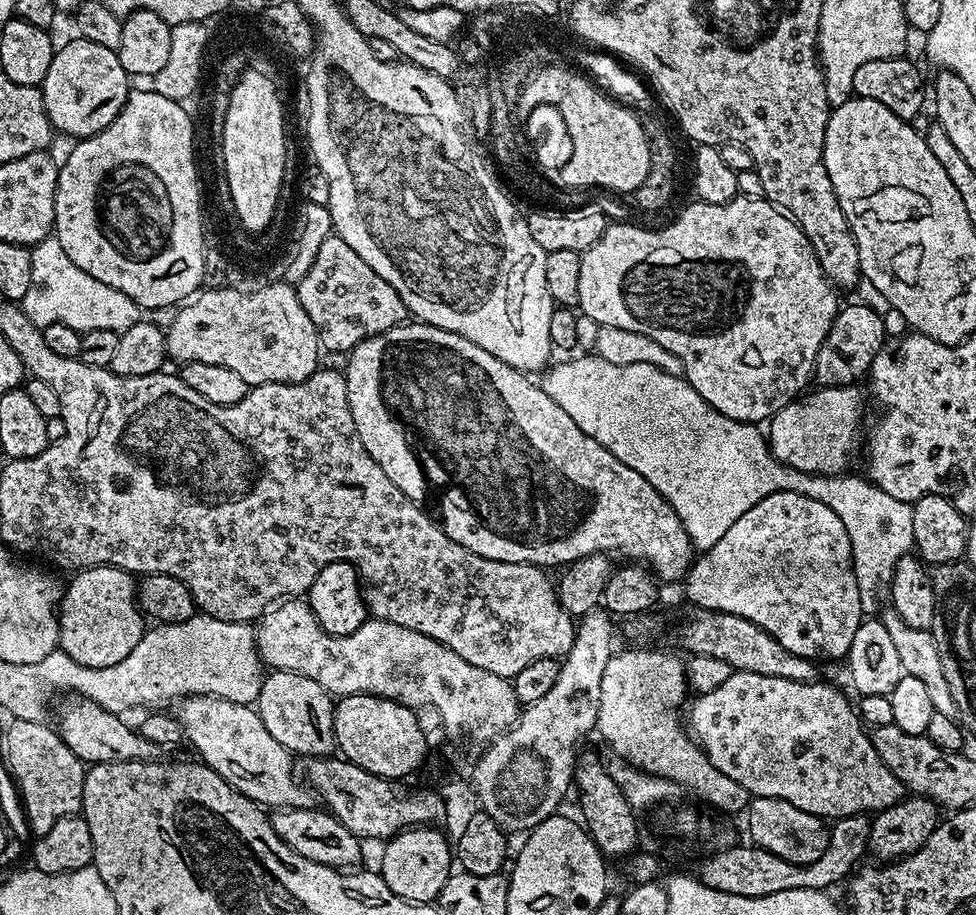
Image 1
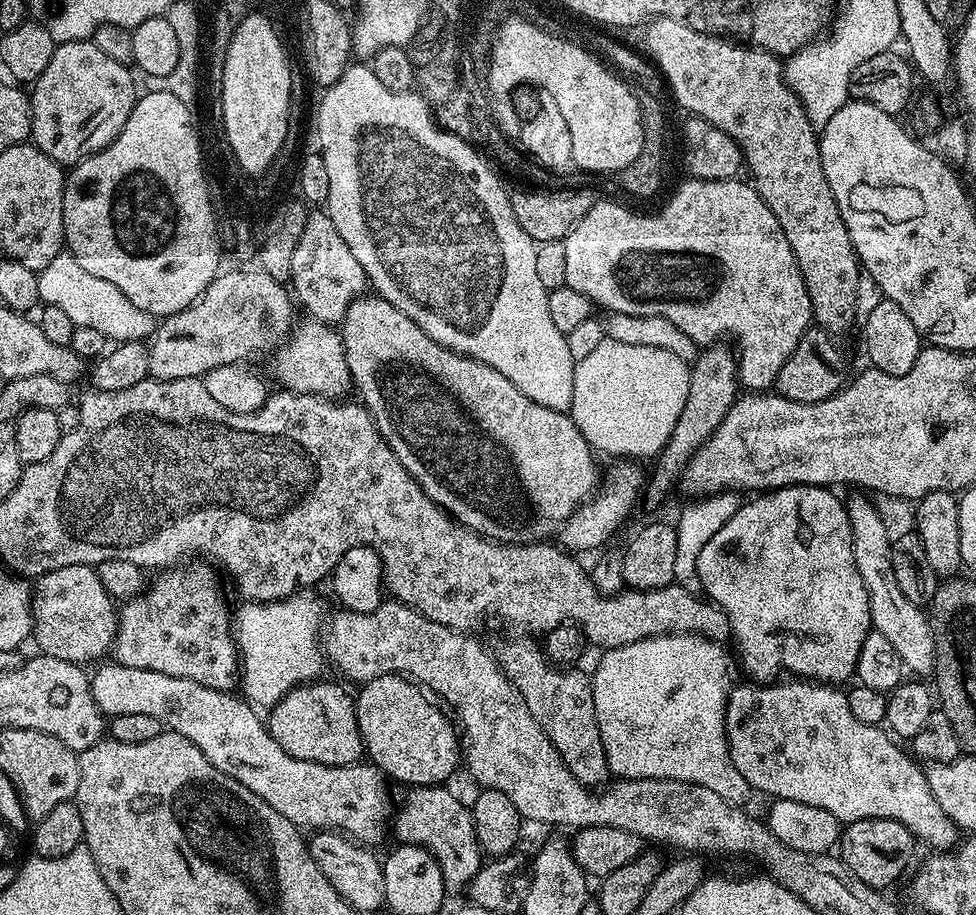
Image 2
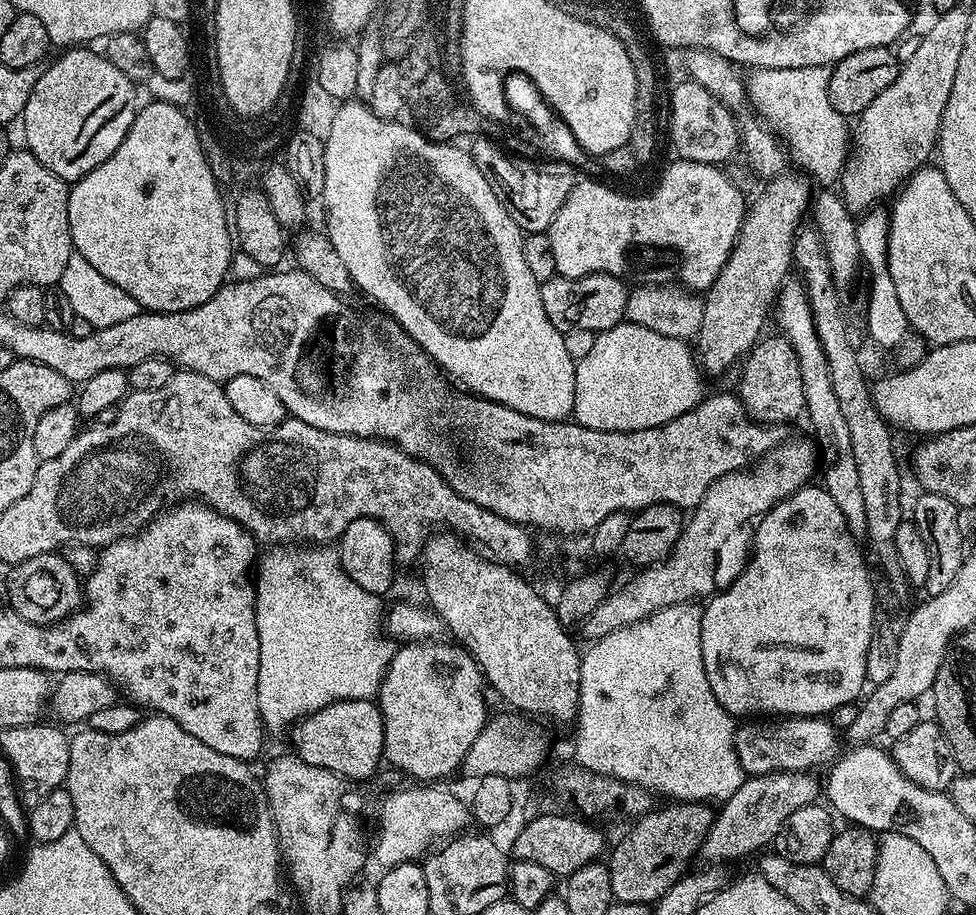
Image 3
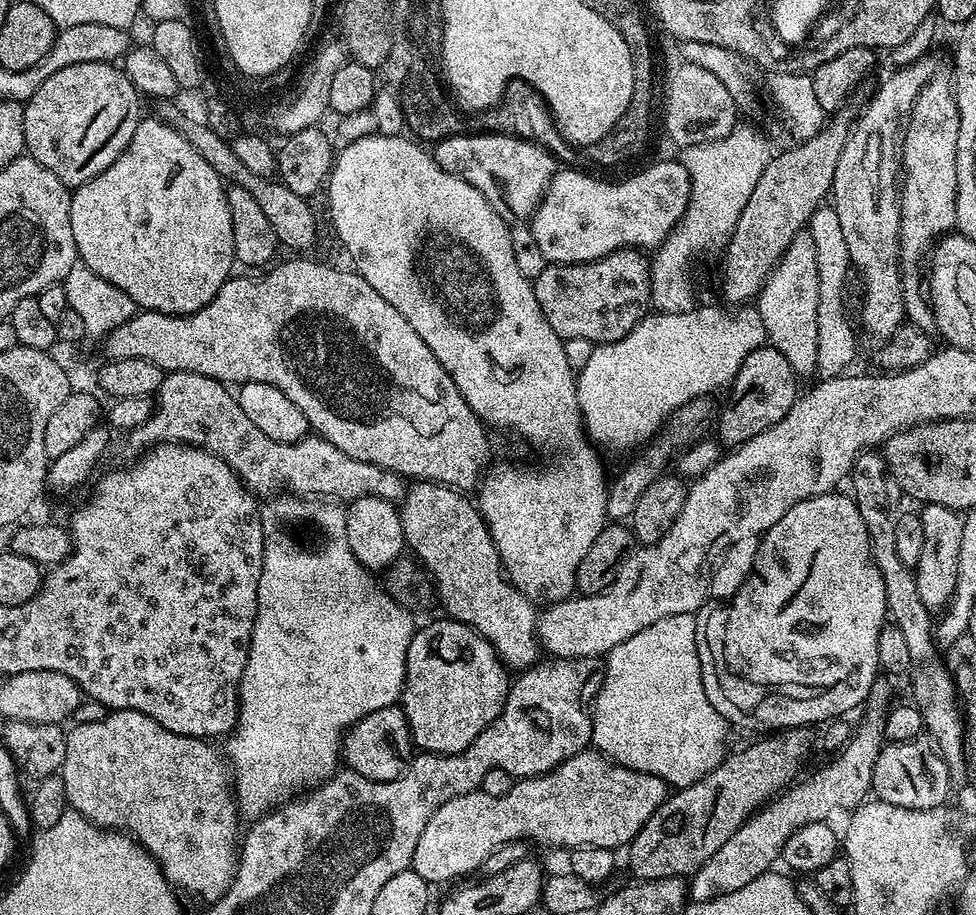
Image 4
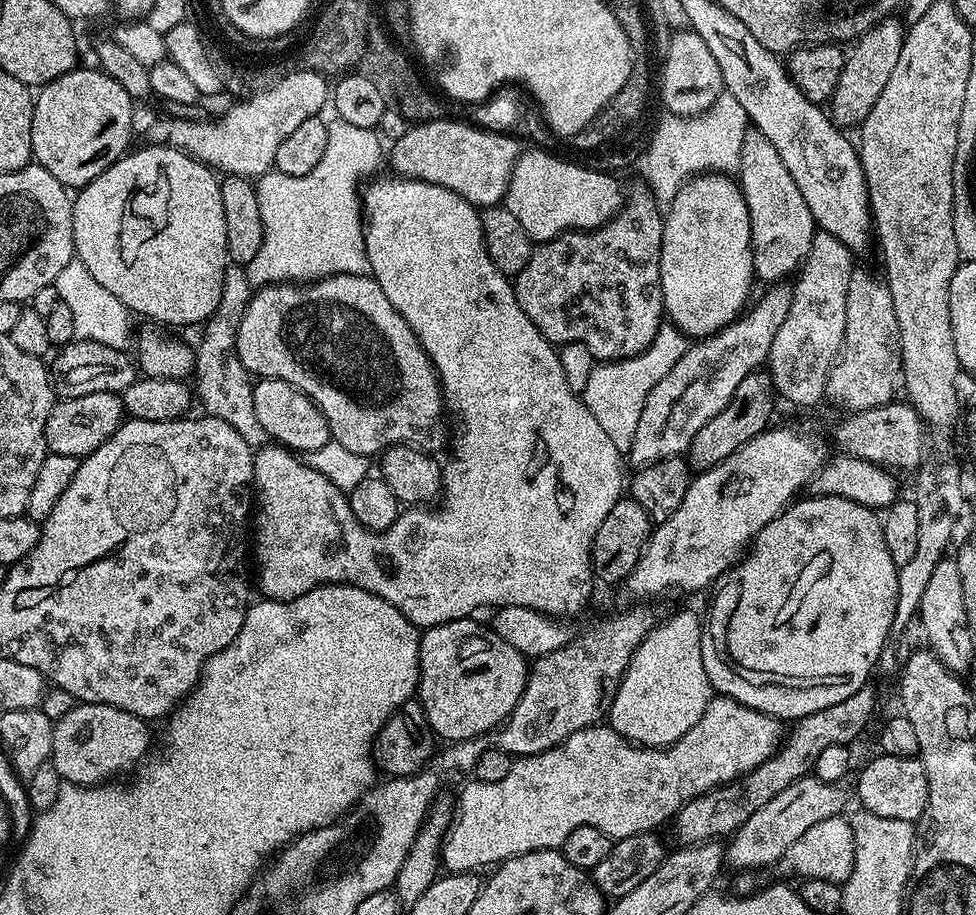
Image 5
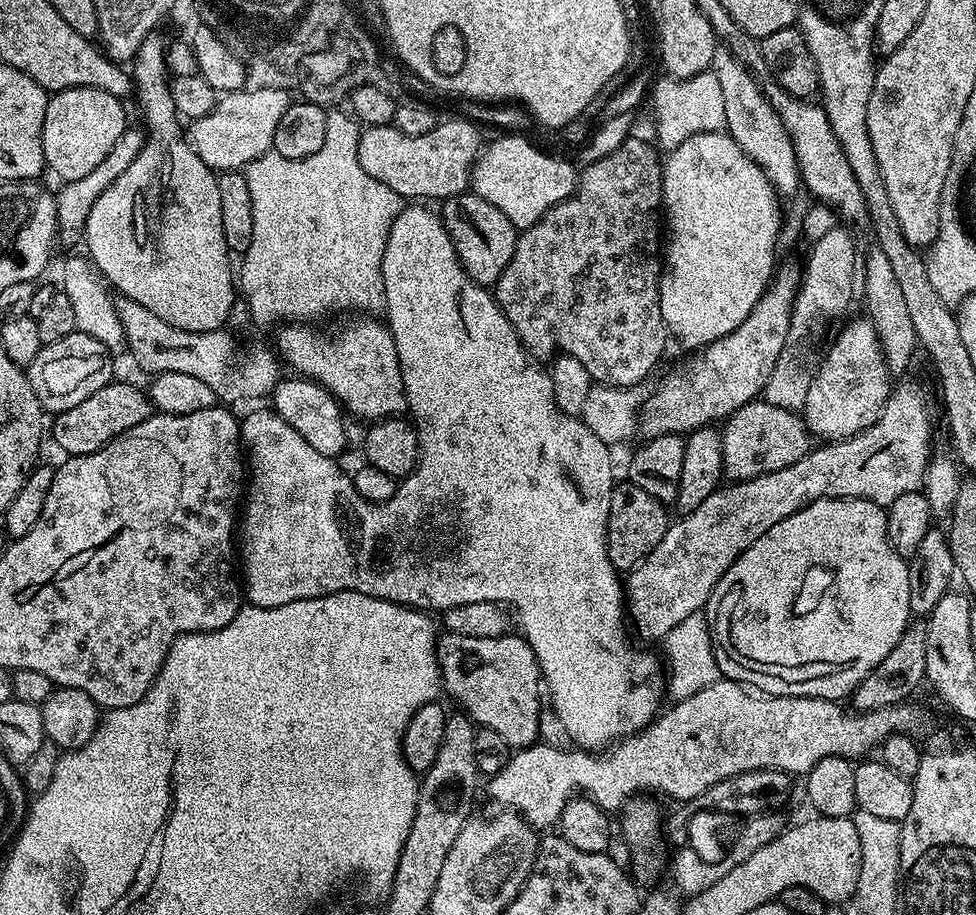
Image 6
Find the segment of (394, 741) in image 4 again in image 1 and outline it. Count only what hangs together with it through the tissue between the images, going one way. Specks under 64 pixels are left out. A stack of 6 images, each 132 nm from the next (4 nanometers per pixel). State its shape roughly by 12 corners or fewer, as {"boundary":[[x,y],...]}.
{"boundary":[[269,671],[254,707],[297,757],[336,748],[333,697]]}

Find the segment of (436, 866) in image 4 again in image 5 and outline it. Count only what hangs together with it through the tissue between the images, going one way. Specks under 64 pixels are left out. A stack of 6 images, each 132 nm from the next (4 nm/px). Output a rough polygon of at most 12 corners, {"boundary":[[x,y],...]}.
{"boundary":[[716,694],[666,748],[611,726],[461,790],[449,873],[614,842],[780,750],[781,721]]}

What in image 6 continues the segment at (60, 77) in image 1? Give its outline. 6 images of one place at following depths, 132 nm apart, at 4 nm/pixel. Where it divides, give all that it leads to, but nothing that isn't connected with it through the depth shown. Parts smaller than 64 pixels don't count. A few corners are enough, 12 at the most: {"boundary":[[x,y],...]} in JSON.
{"boundary":[[106,90],[49,95],[45,165],[86,178],[126,127]]}

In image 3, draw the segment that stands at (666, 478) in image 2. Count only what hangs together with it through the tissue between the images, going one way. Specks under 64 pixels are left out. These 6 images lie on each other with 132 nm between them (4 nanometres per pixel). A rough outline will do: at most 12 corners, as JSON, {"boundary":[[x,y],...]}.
{"boundary":[[771,179],[703,297],[694,348],[720,376],[756,347],[814,188]]}

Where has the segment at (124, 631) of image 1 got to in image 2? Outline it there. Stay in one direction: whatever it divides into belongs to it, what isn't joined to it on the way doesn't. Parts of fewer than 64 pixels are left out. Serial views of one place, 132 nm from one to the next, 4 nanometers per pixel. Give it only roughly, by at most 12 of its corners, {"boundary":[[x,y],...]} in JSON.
{"boundary":[[95,567],[35,581],[31,639],[88,666],[116,643],[118,608]]}

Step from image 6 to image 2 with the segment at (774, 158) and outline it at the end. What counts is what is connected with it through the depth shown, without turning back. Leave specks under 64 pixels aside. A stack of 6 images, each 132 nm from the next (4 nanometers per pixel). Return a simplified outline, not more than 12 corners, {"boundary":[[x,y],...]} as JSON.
{"boundary":[[867,495],[846,507],[873,629],[913,677],[936,671],[927,611],[894,578],[893,537]]}

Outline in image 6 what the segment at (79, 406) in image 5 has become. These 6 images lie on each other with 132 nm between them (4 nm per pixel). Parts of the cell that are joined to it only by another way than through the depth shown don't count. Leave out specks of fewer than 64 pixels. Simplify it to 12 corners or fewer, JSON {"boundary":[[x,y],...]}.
{"boundary":[[113,382],[55,413],[68,456],[106,447],[153,412],[143,387]]}

